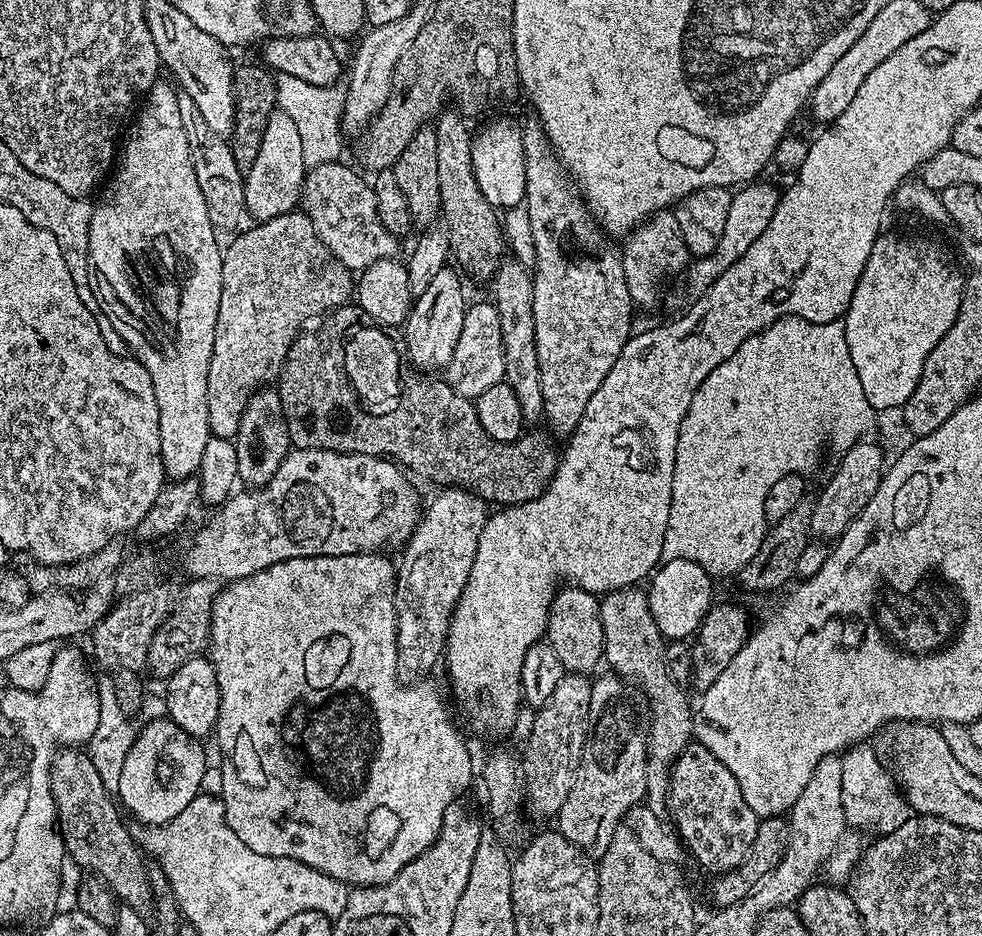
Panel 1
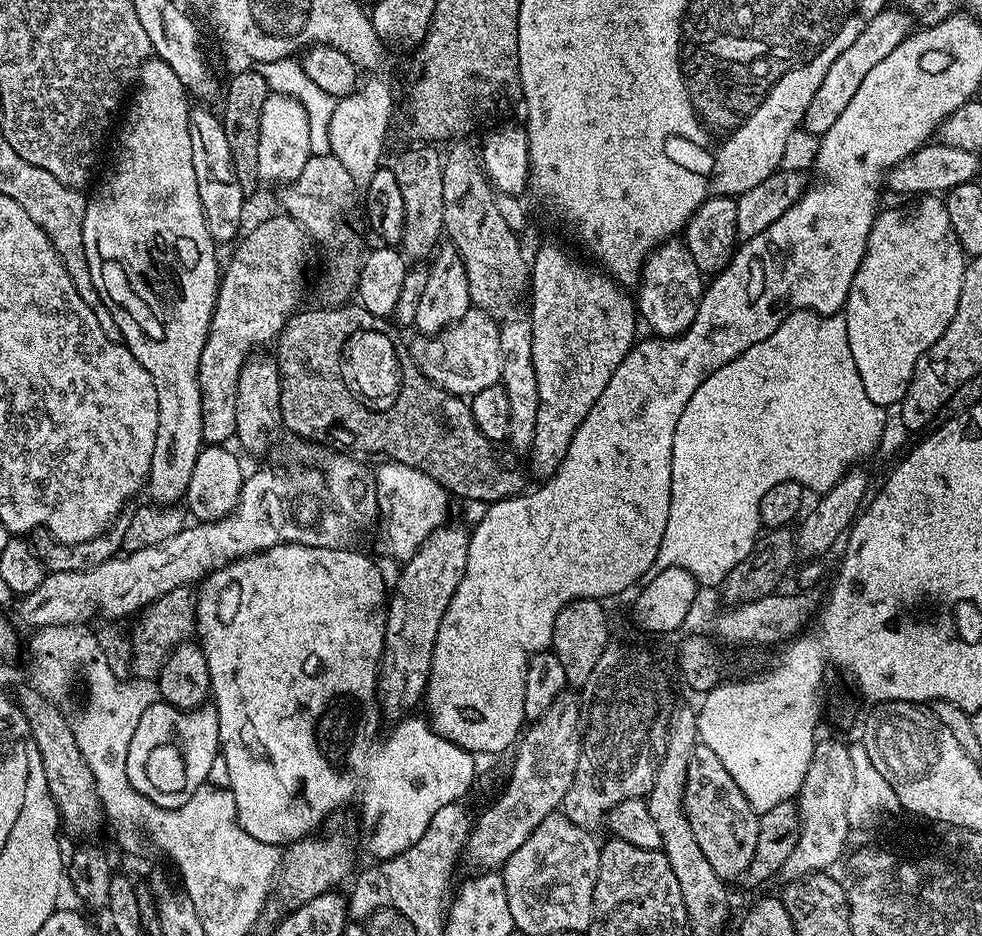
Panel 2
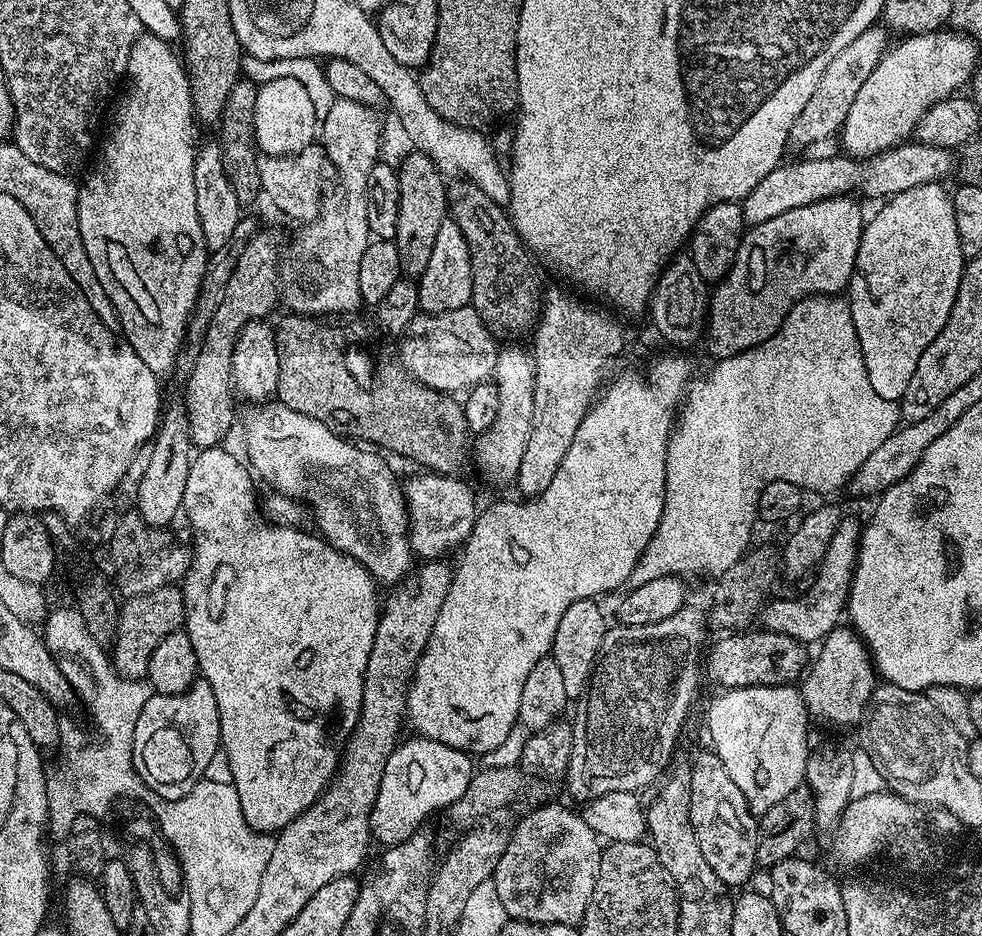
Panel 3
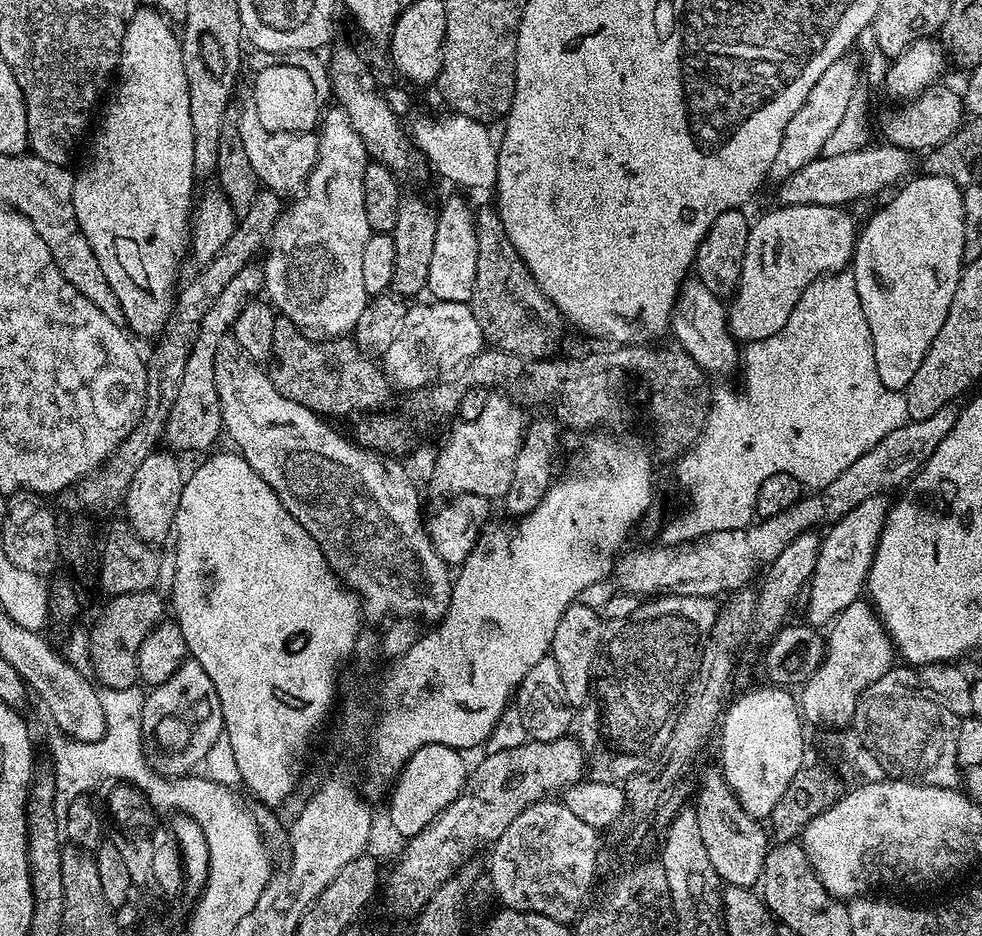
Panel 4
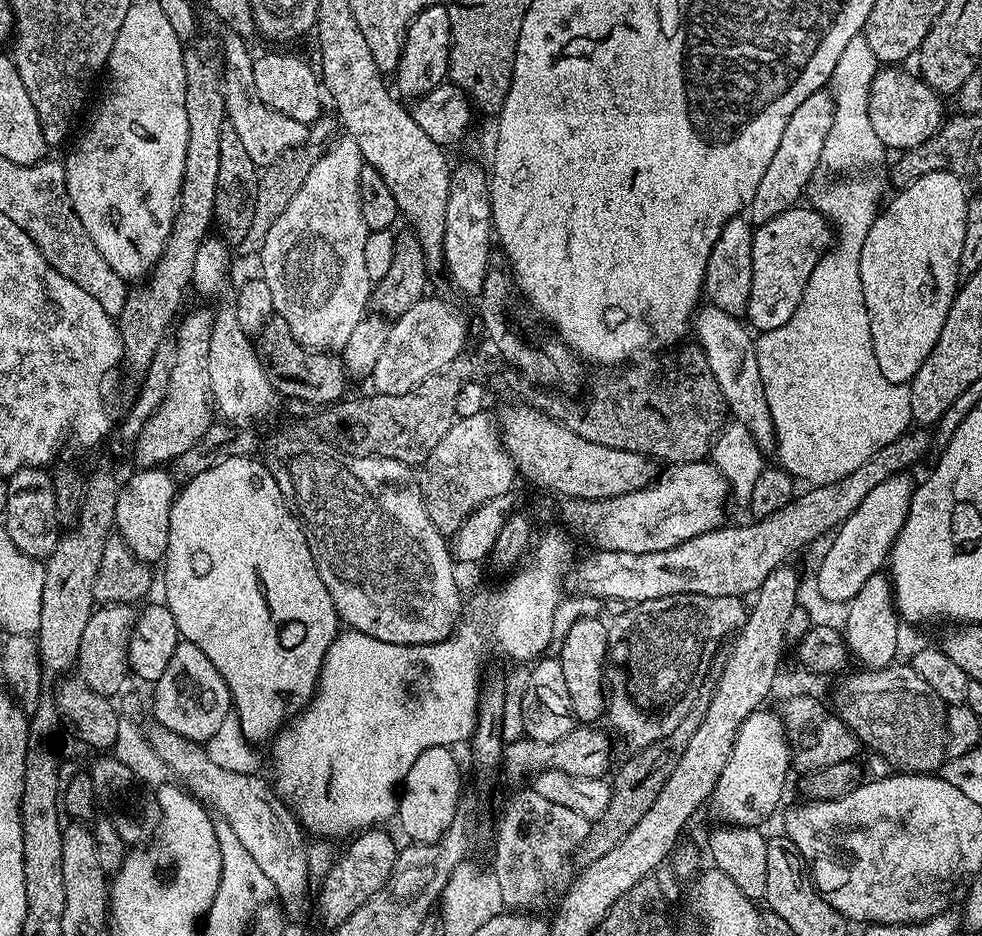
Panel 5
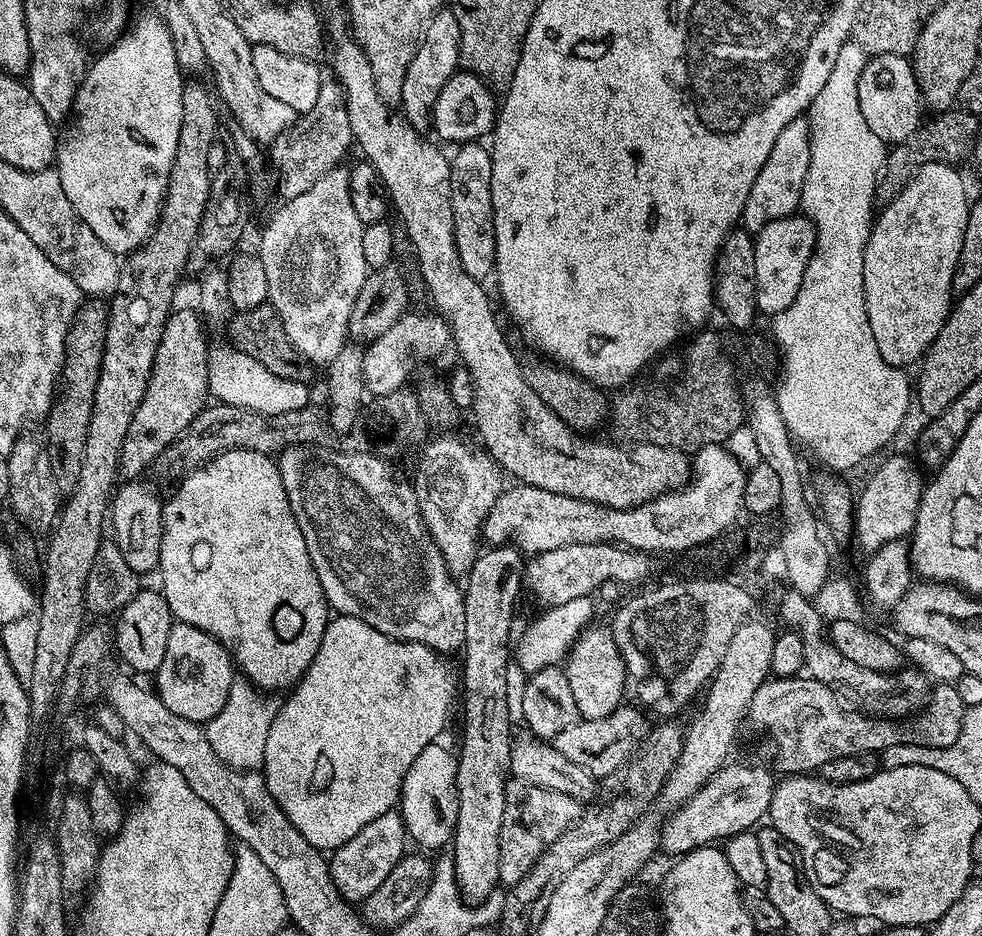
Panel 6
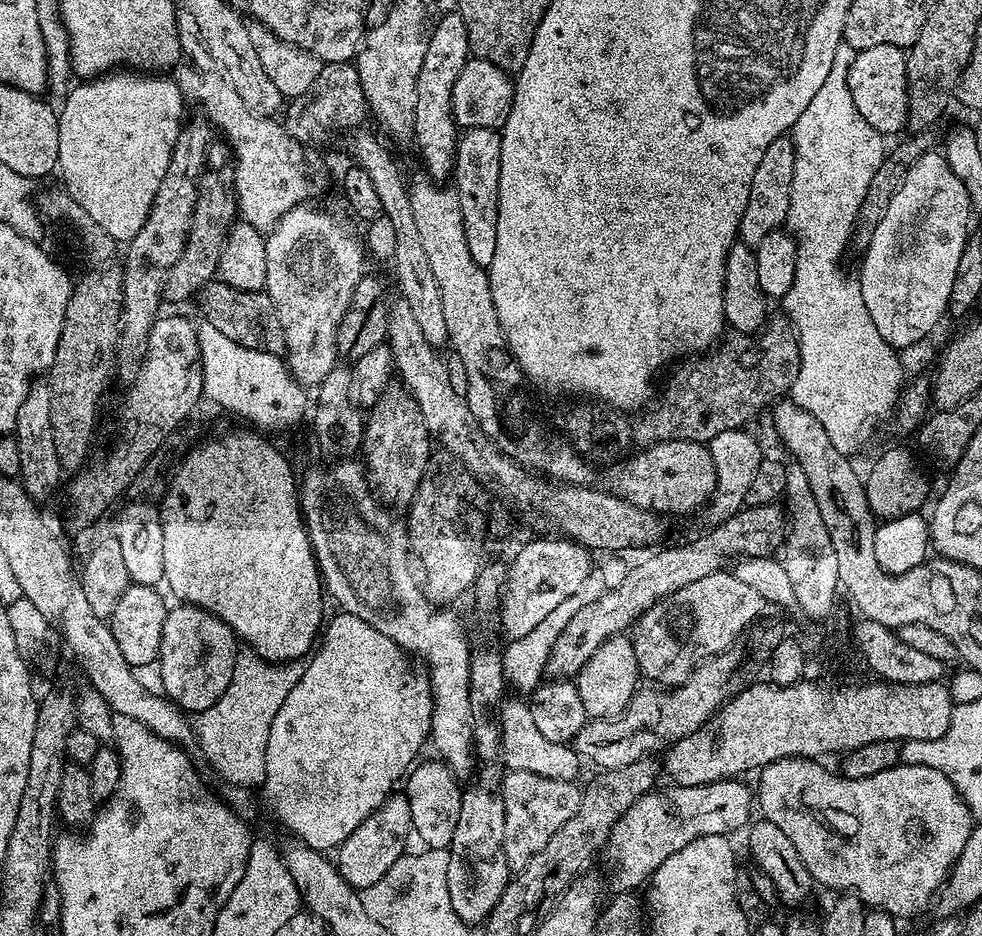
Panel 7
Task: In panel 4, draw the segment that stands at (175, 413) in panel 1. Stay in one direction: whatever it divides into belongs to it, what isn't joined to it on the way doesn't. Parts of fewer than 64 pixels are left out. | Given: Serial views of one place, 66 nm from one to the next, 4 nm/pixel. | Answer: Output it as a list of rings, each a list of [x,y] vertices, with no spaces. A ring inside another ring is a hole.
[[[144,8],[141,12],[140,9],[133,11],[130,22],[126,26],[118,65],[120,85],[117,86],[116,97],[109,102],[108,109],[105,110],[104,117],[100,120],[100,129],[97,130],[96,137],[92,140],[92,157],[89,158],[88,165],[80,173],[78,171],[75,173],[72,201],[74,202],[74,214],[78,218],[78,226],[82,234],[86,234],[90,242],[90,250],[94,250],[94,258],[98,258],[98,266],[102,266],[102,274],[106,274],[106,282],[110,282],[110,288],[117,295],[118,302],[122,302],[124,324],[137,337],[153,336],[156,338],[168,325],[174,307],[174,297],[178,292],[176,279],[180,276],[180,263],[183,262],[184,256],[186,260],[190,252],[190,209],[194,204],[192,180],[194,181],[196,171],[194,170],[194,129],[190,126],[190,90],[186,86],[186,70],[182,70],[180,37],[177,29],[172,29],[175,27],[159,11],[149,8]],[[157,450],[134,470],[134,478],[130,478],[128,491],[124,493],[122,512],[125,512],[126,522],[142,538],[153,546],[160,546],[164,539],[174,532],[178,502],[182,498],[182,490],[186,479],[185,473],[180,473],[177,457],[168,450]]]

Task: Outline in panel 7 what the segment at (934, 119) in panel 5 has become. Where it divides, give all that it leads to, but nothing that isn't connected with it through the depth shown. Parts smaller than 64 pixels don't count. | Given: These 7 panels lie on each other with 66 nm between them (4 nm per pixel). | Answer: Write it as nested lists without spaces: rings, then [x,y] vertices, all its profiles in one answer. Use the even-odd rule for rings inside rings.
[[[870,46],[857,51],[854,62],[850,62],[848,71],[850,98],[854,98],[854,106],[858,106],[858,114],[874,126],[881,136],[891,138],[895,132],[903,133],[908,122],[908,83],[906,82],[906,52],[898,46]]]

